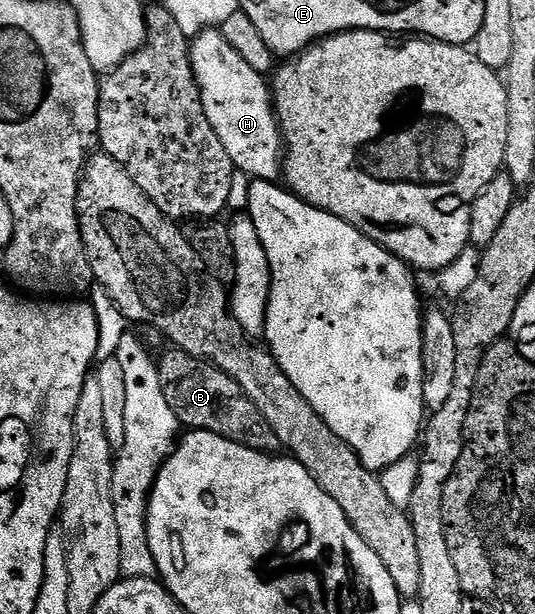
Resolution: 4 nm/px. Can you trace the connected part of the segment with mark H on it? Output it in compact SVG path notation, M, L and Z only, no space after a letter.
M206 28L201 34L190 40L190 61L194 77L200 90L200 98L204 106L204 114L208 114L208 122L212 122L212 130L220 142L224 142L224 150L228 150L228 158L237 171L248 174L256 180L277 181L284 172L284 145L282 131L278 128L278 116L274 113L274 98L267 77L260 75L232 46L218 28Z

